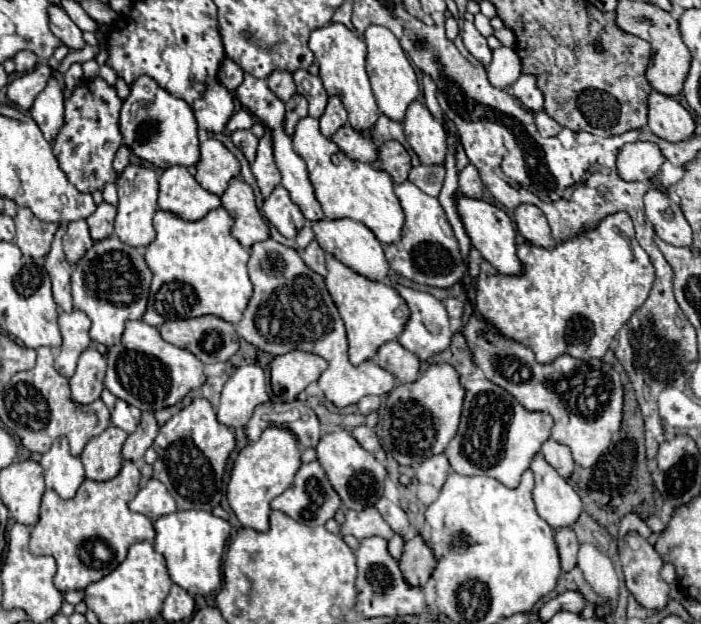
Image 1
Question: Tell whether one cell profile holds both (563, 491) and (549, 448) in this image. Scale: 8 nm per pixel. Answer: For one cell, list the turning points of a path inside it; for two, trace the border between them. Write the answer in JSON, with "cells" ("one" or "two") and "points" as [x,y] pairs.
{"cells":"two","points":[[540,453],[545,457],[545,460],[549,462],[549,464],[553,466],[553,468],[557,470],[557,472],[563,478],[568,479]]}

